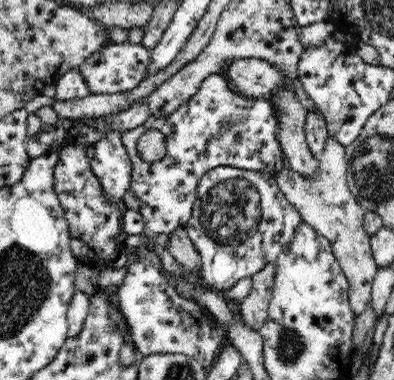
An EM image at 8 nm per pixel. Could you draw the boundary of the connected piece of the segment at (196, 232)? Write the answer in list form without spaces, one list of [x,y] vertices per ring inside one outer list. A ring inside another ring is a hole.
[[[222,165],[205,173],[197,187],[197,199],[184,228],[199,254],[199,271],[193,273],[197,281],[215,293],[225,296],[239,280],[253,277],[268,263],[276,263],[283,249],[293,241],[295,229],[302,223],[301,214],[287,201],[278,188],[275,174],[239,169]]]

